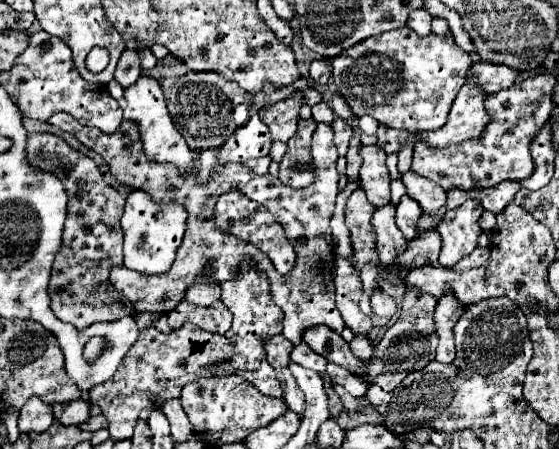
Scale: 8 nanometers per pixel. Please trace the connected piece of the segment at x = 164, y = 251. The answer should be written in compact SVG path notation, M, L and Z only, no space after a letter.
M131 192L127 196L125 212L121 218L121 228L125 232L125 244L123 244L125 266L143 274L161 274L169 270L185 232L185 220L187 214L183 206L177 204L161 206L151 202L149 194L145 192Z

